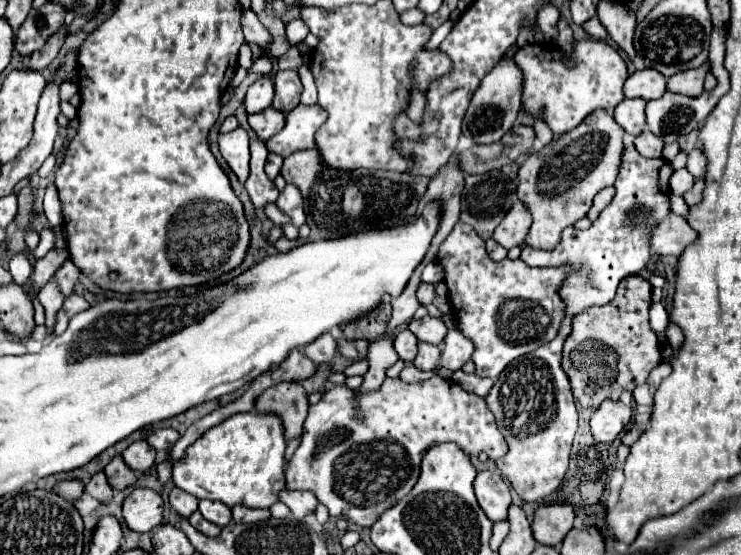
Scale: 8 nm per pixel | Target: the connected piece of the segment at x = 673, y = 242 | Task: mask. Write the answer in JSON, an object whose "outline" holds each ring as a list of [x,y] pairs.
{"outline":[[[668,214],[654,230],[650,230],[650,250],[658,256],[680,256],[694,238],[696,232],[682,216]]]}

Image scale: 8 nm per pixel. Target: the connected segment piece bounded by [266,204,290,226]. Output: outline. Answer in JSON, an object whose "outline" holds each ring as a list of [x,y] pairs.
{"outline":[[[268,204],[268,206],[266,206],[266,216],[268,216],[276,226],[280,226],[280,224],[290,224],[290,220],[286,218],[286,214],[282,214],[282,210],[278,210],[278,206],[274,206],[274,204]]]}

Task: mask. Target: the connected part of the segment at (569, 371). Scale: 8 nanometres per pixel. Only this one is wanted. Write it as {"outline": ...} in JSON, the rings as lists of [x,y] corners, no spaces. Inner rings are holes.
{"outline":[[[632,274],[620,282],[616,298],[612,302],[604,306],[590,306],[574,316],[570,338],[566,338],[564,350],[562,350],[562,370],[570,378],[574,398],[584,408],[598,408],[604,400],[618,400],[624,390],[634,390],[636,386],[644,384],[650,370],[660,364],[660,346],[658,346],[656,334],[650,332],[650,324],[648,324],[650,294],[652,294],[652,286],[648,284],[648,280],[642,278],[640,274]],[[586,340],[602,342],[610,348],[600,348],[600,344],[582,344]]]}

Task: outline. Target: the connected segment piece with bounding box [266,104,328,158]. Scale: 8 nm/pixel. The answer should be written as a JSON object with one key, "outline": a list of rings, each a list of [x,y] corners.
{"outline":[[[298,104],[294,110],[288,112],[284,130],[272,136],[266,142],[266,148],[274,154],[280,154],[282,158],[296,150],[314,148],[314,134],[326,122],[326,118],[328,118],[326,110],[322,110],[318,104],[314,106]]]}

